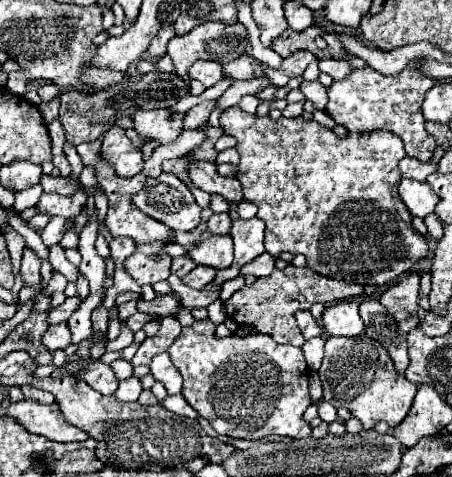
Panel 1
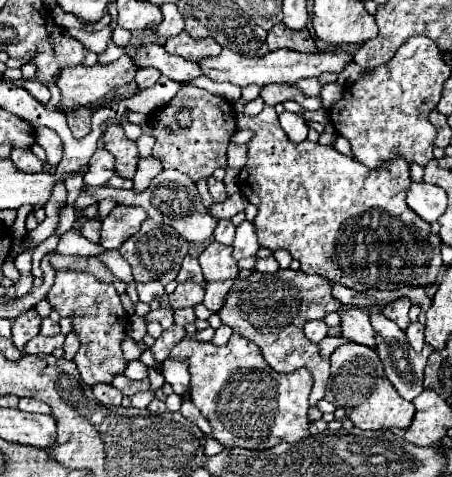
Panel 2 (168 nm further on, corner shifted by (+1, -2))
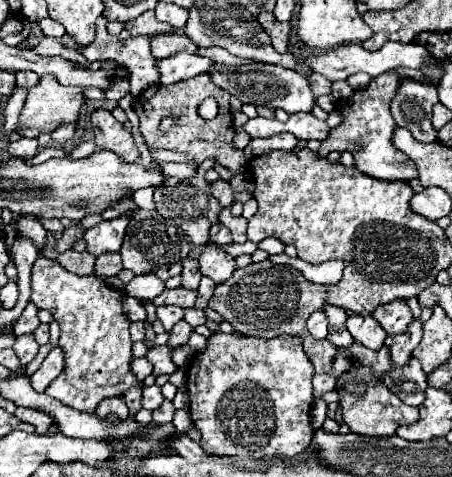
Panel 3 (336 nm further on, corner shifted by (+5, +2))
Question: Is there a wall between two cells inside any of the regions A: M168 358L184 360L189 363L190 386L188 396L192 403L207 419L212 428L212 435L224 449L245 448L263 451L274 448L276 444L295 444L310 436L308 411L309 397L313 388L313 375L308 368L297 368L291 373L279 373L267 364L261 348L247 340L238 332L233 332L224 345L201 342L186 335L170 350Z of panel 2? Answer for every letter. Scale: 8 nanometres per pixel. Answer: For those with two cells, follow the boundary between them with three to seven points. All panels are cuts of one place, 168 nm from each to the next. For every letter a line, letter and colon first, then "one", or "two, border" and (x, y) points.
A: one

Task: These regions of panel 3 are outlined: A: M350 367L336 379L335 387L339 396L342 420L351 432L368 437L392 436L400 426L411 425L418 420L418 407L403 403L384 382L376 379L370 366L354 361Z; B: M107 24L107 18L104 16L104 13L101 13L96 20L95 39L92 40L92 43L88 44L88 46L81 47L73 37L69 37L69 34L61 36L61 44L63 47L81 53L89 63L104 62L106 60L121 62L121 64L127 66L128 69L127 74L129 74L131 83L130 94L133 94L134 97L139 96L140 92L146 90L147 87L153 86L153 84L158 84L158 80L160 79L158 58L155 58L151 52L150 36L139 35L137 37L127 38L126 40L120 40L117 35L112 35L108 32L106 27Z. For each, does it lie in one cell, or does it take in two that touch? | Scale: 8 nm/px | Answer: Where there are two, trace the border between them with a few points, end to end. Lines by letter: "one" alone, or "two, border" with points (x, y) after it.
A: one
B: one

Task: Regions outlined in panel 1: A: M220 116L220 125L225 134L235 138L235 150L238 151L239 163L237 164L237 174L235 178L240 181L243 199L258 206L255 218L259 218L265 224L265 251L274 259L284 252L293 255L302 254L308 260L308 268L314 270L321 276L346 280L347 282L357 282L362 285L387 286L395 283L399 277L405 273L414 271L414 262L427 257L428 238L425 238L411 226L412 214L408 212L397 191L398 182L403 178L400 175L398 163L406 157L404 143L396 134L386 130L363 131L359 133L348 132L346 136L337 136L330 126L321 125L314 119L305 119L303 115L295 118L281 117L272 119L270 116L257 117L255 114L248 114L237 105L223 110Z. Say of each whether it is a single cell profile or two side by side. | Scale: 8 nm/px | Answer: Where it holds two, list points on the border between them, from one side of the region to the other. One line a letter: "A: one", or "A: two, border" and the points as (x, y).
A: one

